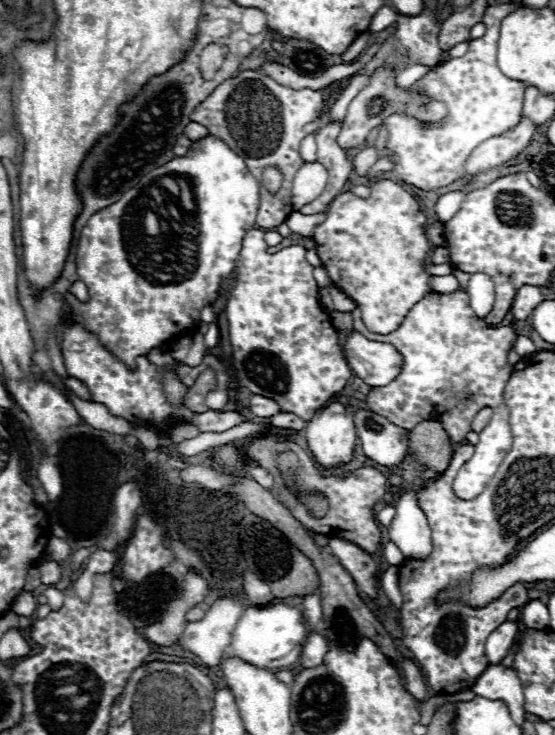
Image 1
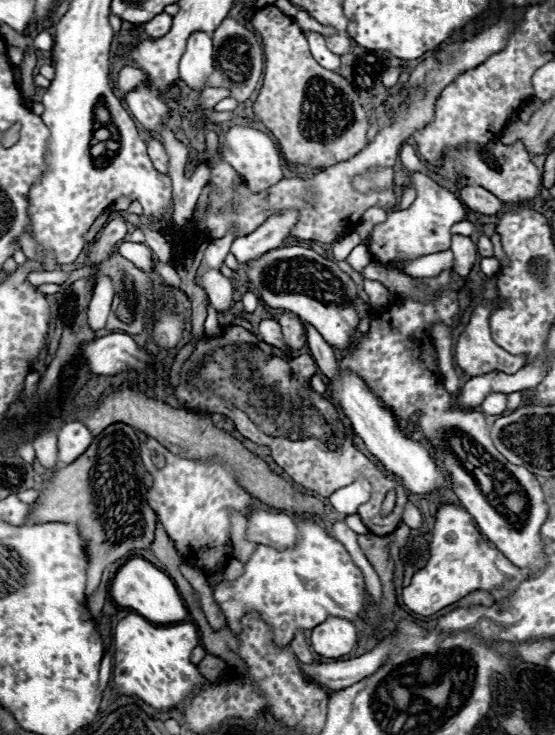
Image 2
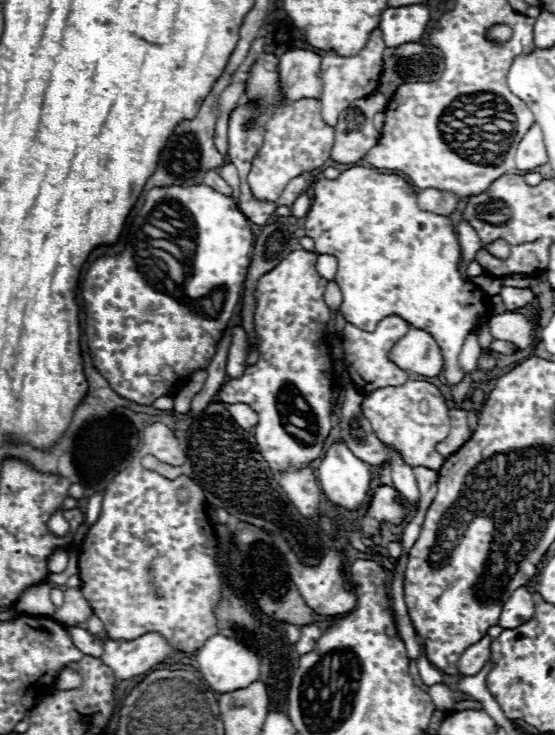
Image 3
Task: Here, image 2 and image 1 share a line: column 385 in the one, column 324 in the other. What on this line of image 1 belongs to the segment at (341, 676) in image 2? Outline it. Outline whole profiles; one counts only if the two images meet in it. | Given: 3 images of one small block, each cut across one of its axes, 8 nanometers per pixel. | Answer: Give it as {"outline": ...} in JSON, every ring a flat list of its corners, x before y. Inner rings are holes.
{"outline":[[320,634,308,636,302,656,300,656,300,666,302,668,316,668,326,658,326,652,328,652,328,642,324,636,320,636]]}

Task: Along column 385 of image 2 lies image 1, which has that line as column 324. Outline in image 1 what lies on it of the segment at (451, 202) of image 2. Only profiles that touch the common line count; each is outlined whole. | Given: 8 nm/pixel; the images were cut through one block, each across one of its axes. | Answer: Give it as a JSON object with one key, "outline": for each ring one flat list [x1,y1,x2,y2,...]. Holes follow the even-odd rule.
{"outline":[[378,178,370,184,370,190,372,194,368,198,336,196,334,202,328,206,328,218,314,230,314,242,322,266,328,270,332,282,360,306,366,328,376,334,390,334,402,324,410,308,424,294,430,292,430,274,426,274,420,266,420,262,424,262,428,254,428,240,422,230,426,216,420,212,420,206,414,196,392,180]]}

